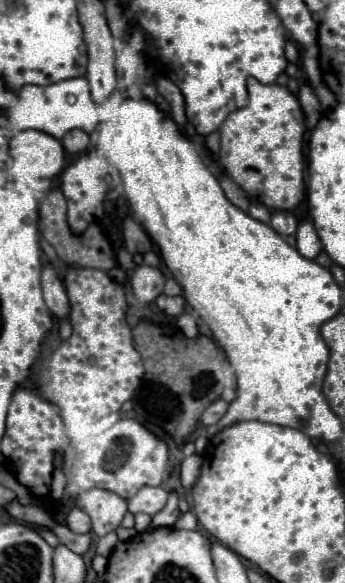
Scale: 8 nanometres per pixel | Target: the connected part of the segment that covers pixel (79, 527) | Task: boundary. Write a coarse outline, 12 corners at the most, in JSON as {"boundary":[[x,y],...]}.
{"boundary":[[71,509],[67,527],[73,533],[89,533],[91,519],[81,509]]}

